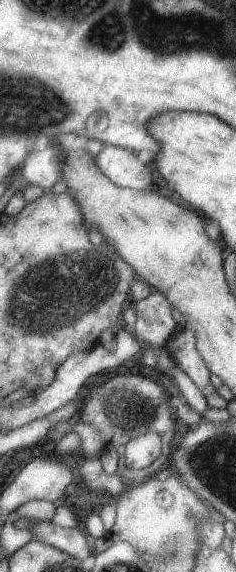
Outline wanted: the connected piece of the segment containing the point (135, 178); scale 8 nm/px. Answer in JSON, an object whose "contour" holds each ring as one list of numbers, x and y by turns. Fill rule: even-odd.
{"contour":[[107,142,95,161,107,177,111,177,117,185,135,190,150,190,155,187,155,175,149,165,145,165,134,150,115,146]]}

